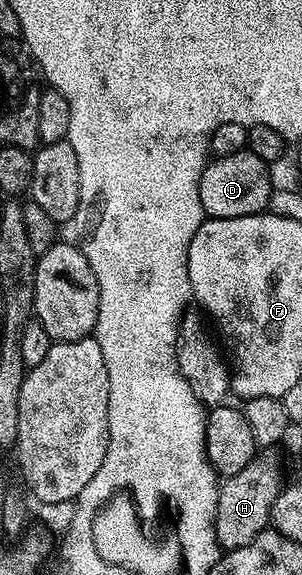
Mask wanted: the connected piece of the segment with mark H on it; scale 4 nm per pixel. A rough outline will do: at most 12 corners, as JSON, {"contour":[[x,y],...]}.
{"contour":[[257,454],[217,490],[216,543],[247,546],[270,527],[281,460]]}

